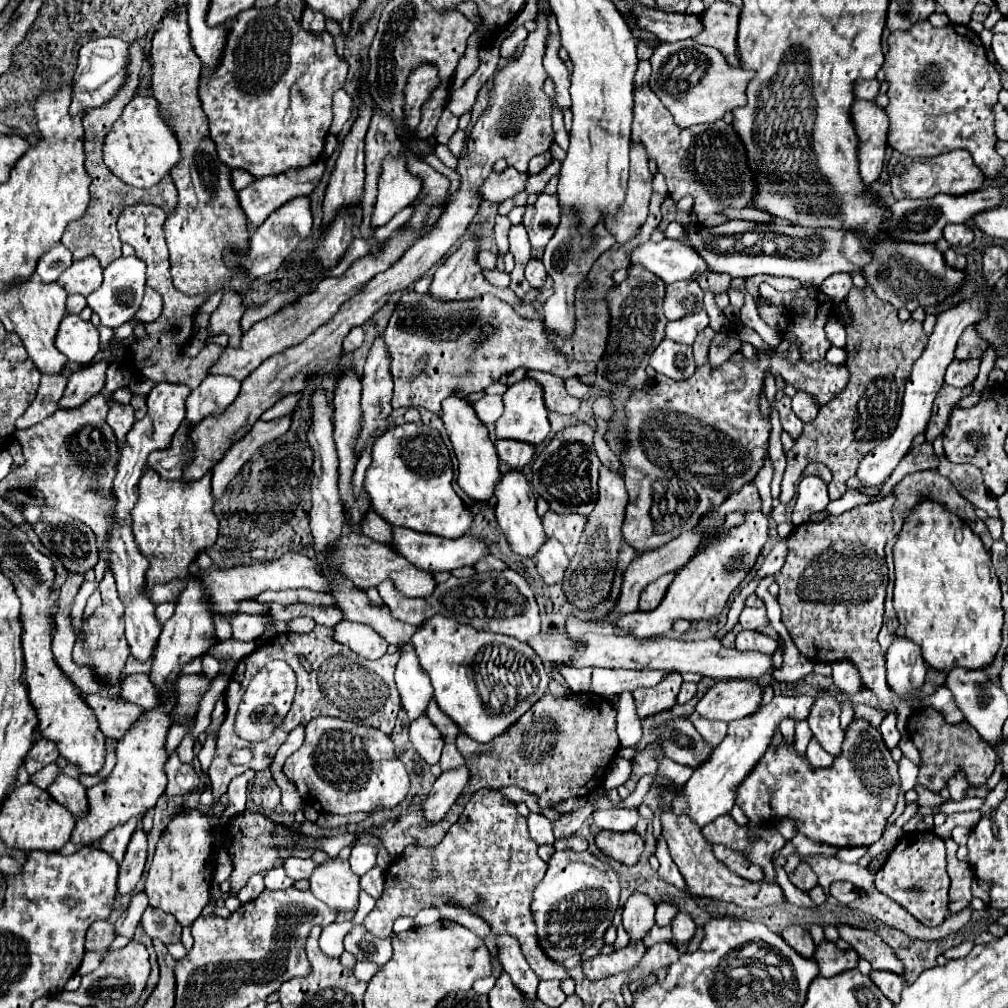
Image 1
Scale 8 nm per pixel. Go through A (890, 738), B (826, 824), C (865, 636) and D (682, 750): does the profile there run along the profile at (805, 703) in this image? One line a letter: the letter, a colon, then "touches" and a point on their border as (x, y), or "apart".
A: apart
B: touches (749, 774)
C: apart
D: touches (706, 761)

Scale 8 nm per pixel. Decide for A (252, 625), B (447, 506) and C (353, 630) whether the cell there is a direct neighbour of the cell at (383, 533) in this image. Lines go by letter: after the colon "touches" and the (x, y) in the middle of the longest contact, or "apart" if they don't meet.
A: apart
B: touches (380, 516)
C: apart

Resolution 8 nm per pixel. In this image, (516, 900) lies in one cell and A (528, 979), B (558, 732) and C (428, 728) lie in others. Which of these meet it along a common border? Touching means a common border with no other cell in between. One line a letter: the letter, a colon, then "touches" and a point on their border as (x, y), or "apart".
A: touches (521, 951)
B: touches (442, 837)
C: apart

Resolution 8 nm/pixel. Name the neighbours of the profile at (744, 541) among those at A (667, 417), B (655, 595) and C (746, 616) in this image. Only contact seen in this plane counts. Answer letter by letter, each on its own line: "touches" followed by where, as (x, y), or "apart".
A: touches (723, 502)
B: touches (663, 598)
C: apart

